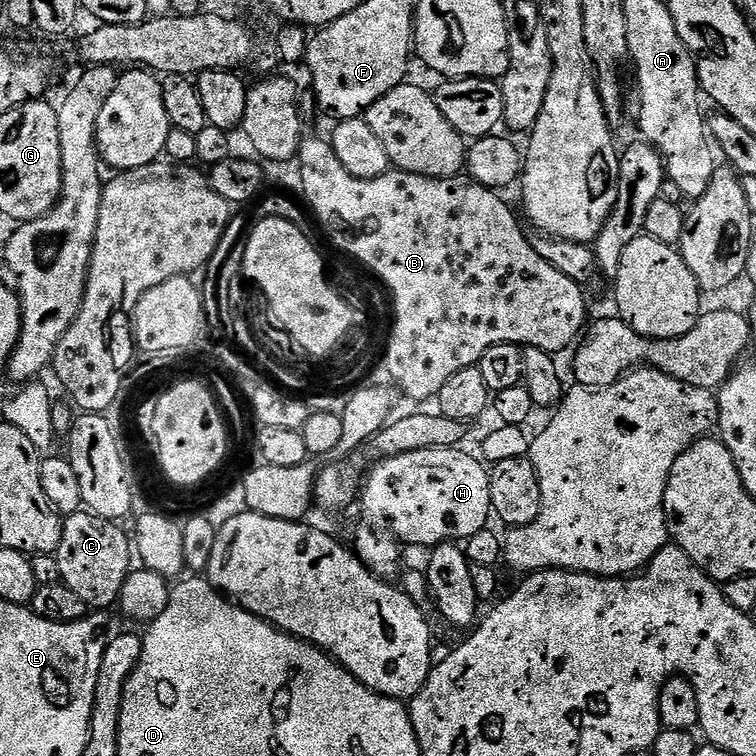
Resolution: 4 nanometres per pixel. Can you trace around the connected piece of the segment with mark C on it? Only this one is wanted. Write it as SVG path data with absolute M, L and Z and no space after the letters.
M87 510L78 511L73 516L65 516L63 521L62 542L54 553L62 583L70 590L74 590L74 594L78 594L78 598L82 598L82 602L86 602L89 609L108 610L111 604L115 605L119 601L122 586L126 582L129 572L134 568L134 564L132 564L132 560L134 562L134 544L129 533L127 536L120 529L121 525L117 521L103 520L100 516L94 516Z

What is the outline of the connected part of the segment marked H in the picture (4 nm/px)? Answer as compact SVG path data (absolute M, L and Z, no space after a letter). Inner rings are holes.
M459 447L431 448L414 450L410 454L385 456L383 460L371 465L358 497L359 507L364 507L365 514L373 520L371 523L377 529L395 536L405 545L421 544L425 550L431 550L437 544L467 542L471 536L489 527L488 516L490 520L493 511L489 469L470 453L460 451L464 450Z

